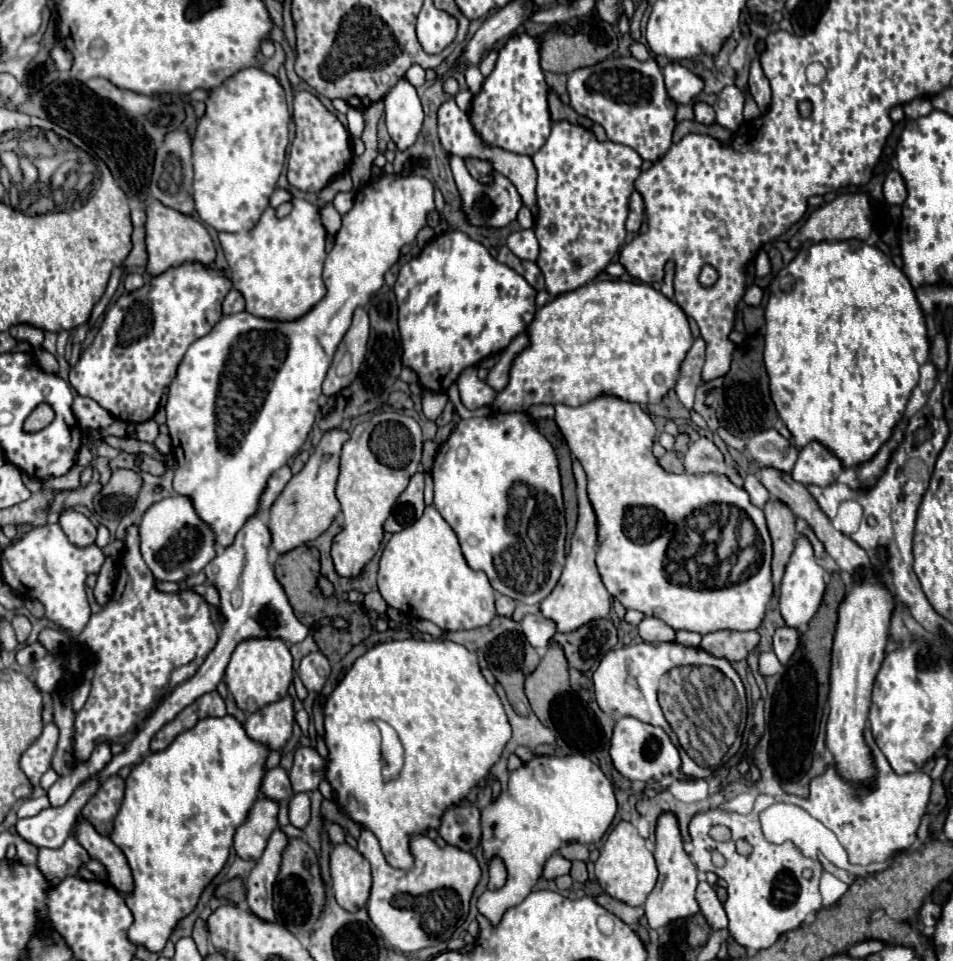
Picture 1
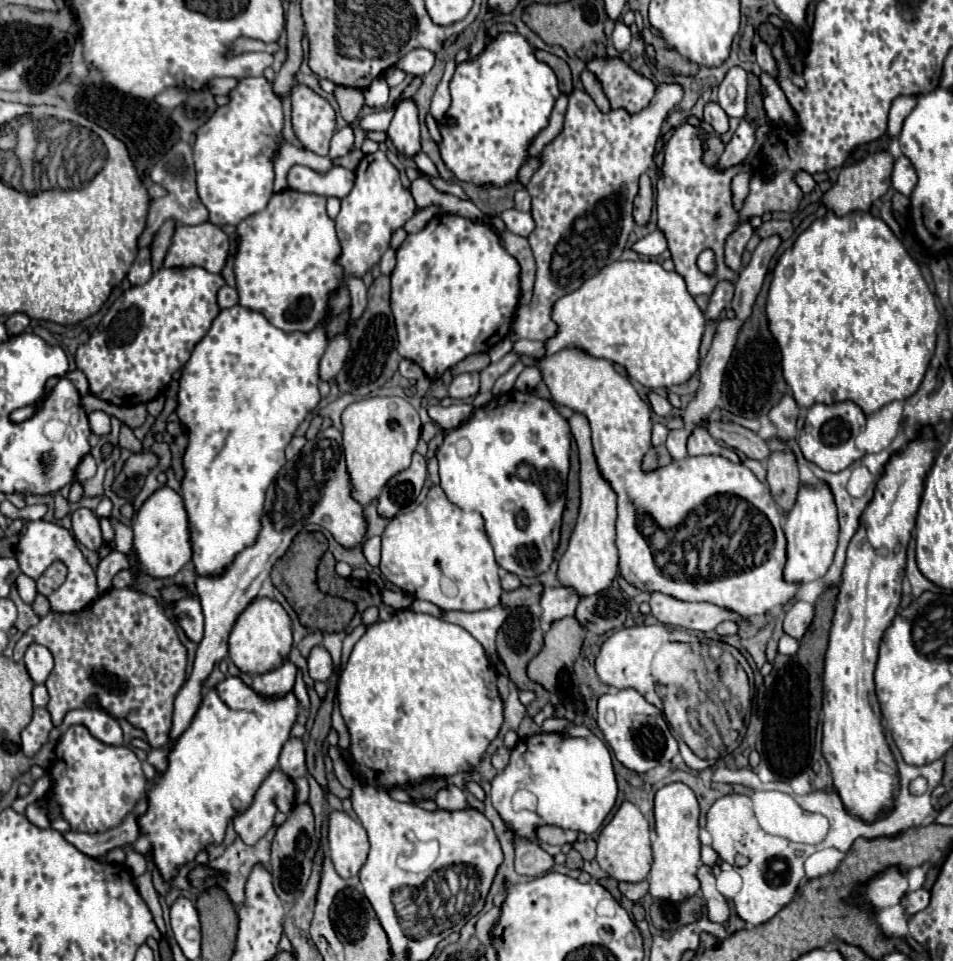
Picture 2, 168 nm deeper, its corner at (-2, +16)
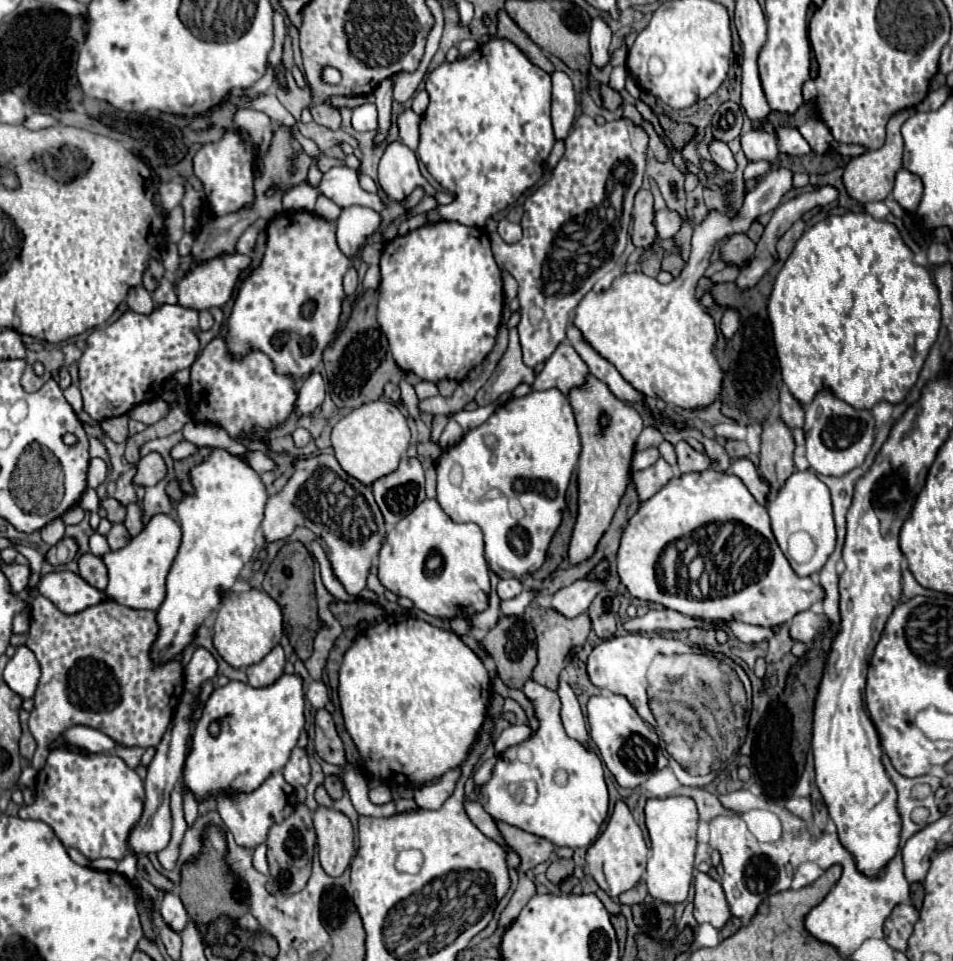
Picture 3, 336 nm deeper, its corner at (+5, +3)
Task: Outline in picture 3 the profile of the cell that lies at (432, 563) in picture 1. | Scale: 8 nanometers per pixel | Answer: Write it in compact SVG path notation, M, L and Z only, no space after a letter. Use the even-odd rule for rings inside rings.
M436 499L422 501L408 517L404 517L394 529L390 529L388 541L382 545L378 555L378 577L388 591L396 593L398 597L412 599L418 609L434 617L468 619L476 611L484 611L488 607L490 577L488 563L484 559L482 531L476 523L454 523L442 511Z

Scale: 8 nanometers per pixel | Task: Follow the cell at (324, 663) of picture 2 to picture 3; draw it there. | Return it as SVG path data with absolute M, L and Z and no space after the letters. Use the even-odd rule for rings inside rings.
M312 681L308 685L306 697L308 697L308 701L312 703L314 709L322 709L328 703L328 689L326 689L326 685L322 681Z

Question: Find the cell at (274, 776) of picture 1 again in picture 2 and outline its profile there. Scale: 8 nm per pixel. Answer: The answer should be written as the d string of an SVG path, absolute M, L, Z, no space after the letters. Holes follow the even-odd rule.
M289 738L283 744L283 750L279 754L279 770L287 774L289 778L295 776L307 776L305 768L305 746L301 738Z

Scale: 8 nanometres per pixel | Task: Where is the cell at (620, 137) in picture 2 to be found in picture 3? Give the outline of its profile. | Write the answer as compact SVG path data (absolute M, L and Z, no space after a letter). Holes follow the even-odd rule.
M580 115L566 137L566 153L560 163L554 167L550 179L538 187L524 201L524 217L522 229L524 237L518 243L504 243L497 232L489 234L494 257L498 267L506 269L518 283L518 299L522 307L522 321L518 325L520 343L524 353L524 363L528 367L536 367L544 363L554 349L566 339L566 325L574 315L574 307L582 301L582 297L594 289L596 281L600 281L608 271L614 269L616 259L626 249L628 225L634 195L642 185L644 169L646 169L646 147L648 135L642 127L636 127L628 119L610 121L604 125L596 125L596 121L588 115ZM620 195L622 209L612 209L614 221L608 221L608 197Z

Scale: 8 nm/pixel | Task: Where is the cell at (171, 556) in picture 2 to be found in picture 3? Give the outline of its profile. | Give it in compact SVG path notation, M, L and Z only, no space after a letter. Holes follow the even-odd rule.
M154 515L144 531L130 539L130 543L118 551L102 555L102 561L108 567L110 583L106 595L116 603L130 609L148 609L156 611L166 597L166 575L172 567L172 561L180 547L180 527L168 515Z

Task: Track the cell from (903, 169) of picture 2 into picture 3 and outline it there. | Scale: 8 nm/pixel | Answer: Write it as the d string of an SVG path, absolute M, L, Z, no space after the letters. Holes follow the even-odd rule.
M900 169L900 173L896 173L896 183L894 183L894 199L908 211L916 211L916 207L920 205L922 199L922 181L918 175L910 173L908 169Z

